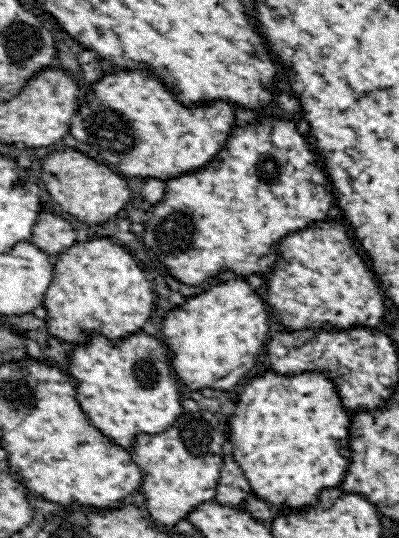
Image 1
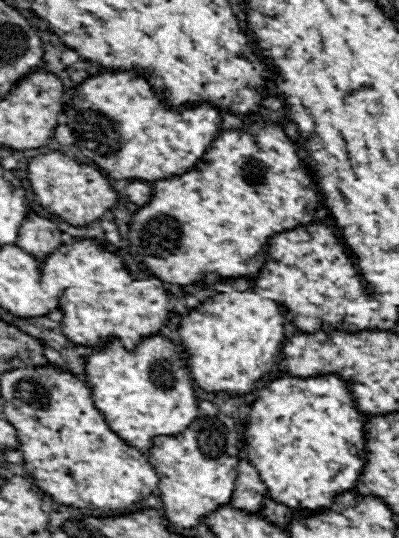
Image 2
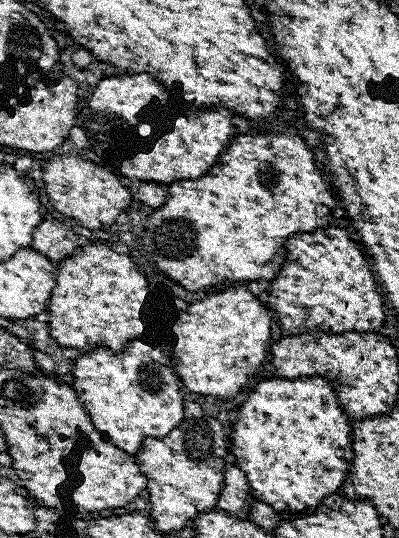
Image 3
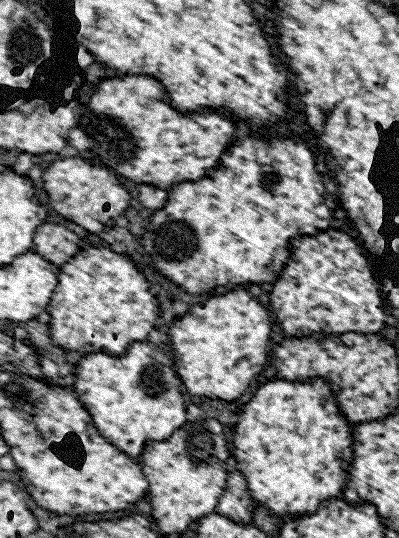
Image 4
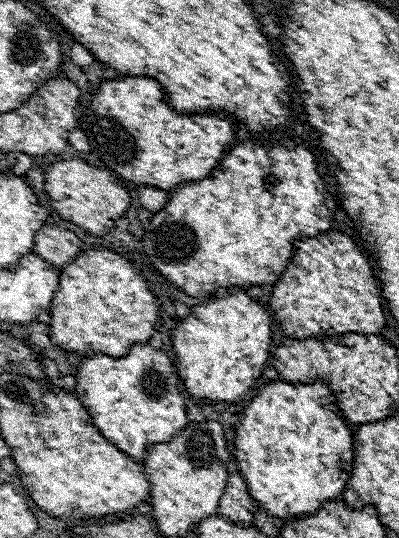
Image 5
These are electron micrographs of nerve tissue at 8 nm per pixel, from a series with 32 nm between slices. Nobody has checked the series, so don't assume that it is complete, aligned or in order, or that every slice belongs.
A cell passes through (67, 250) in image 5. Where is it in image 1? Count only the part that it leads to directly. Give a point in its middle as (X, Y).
(51, 233)

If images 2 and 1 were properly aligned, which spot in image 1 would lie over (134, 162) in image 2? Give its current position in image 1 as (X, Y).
(148, 162)

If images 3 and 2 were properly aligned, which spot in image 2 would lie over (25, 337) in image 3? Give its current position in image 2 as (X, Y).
(39, 337)

